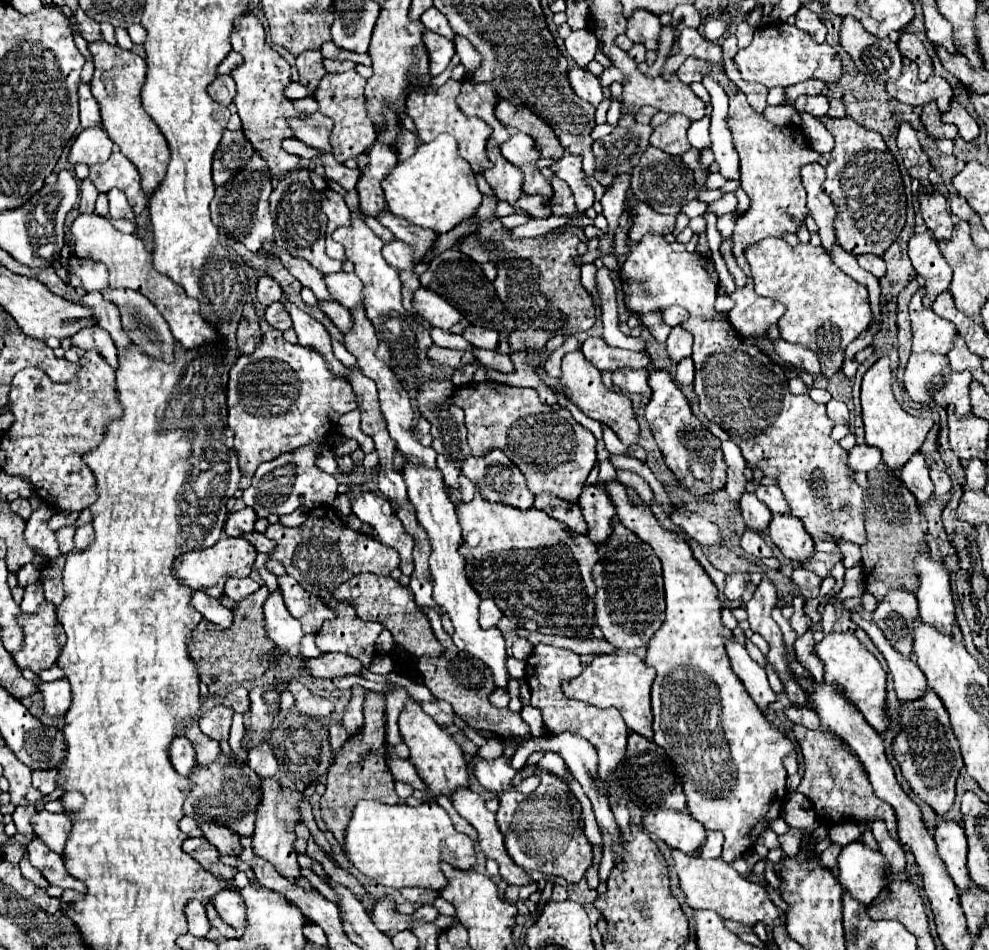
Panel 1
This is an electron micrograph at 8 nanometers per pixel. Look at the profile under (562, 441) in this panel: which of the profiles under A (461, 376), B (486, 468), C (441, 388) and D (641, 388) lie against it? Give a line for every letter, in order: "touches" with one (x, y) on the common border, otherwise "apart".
A: touches (464, 384)
B: touches (524, 477)
C: touches (465, 426)
D: apart

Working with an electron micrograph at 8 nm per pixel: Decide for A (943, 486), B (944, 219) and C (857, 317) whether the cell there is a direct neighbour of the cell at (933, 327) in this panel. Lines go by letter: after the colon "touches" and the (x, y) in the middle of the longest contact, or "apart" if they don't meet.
A: apart
B: apart
C: apart

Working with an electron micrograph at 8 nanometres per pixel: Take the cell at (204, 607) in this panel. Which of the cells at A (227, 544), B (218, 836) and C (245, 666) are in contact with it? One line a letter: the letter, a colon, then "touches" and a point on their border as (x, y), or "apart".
A: touches (206, 593)
B: apart
C: touches (220, 625)

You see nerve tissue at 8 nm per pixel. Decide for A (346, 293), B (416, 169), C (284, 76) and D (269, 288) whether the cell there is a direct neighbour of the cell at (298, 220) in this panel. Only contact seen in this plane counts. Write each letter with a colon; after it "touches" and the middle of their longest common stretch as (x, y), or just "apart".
A: touches (332, 273)
B: apart
C: touches (286, 174)
D: apart

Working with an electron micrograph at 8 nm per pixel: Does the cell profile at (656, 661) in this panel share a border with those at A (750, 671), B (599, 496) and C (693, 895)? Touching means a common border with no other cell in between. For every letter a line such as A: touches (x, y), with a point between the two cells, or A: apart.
A: touches (738, 676)
B: touches (610, 499)
C: touches (724, 860)

